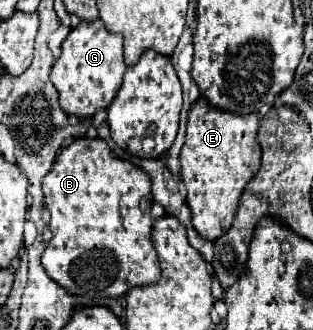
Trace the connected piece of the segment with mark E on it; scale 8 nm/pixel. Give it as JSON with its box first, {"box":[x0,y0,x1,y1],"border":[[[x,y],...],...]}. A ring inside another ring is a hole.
{"box":[180,97,260,241],"border":[[[202,97],[192,105],[188,115],[188,131],[186,131],[186,143],[182,147],[182,171],[180,179],[186,185],[186,203],[192,211],[192,225],[196,233],[208,241],[216,241],[222,237],[224,231],[230,229],[234,213],[238,209],[240,195],[246,187],[246,183],[258,173],[260,169],[260,143],[256,139],[258,133],[258,115],[234,115],[228,111],[218,111],[208,105]]]}

